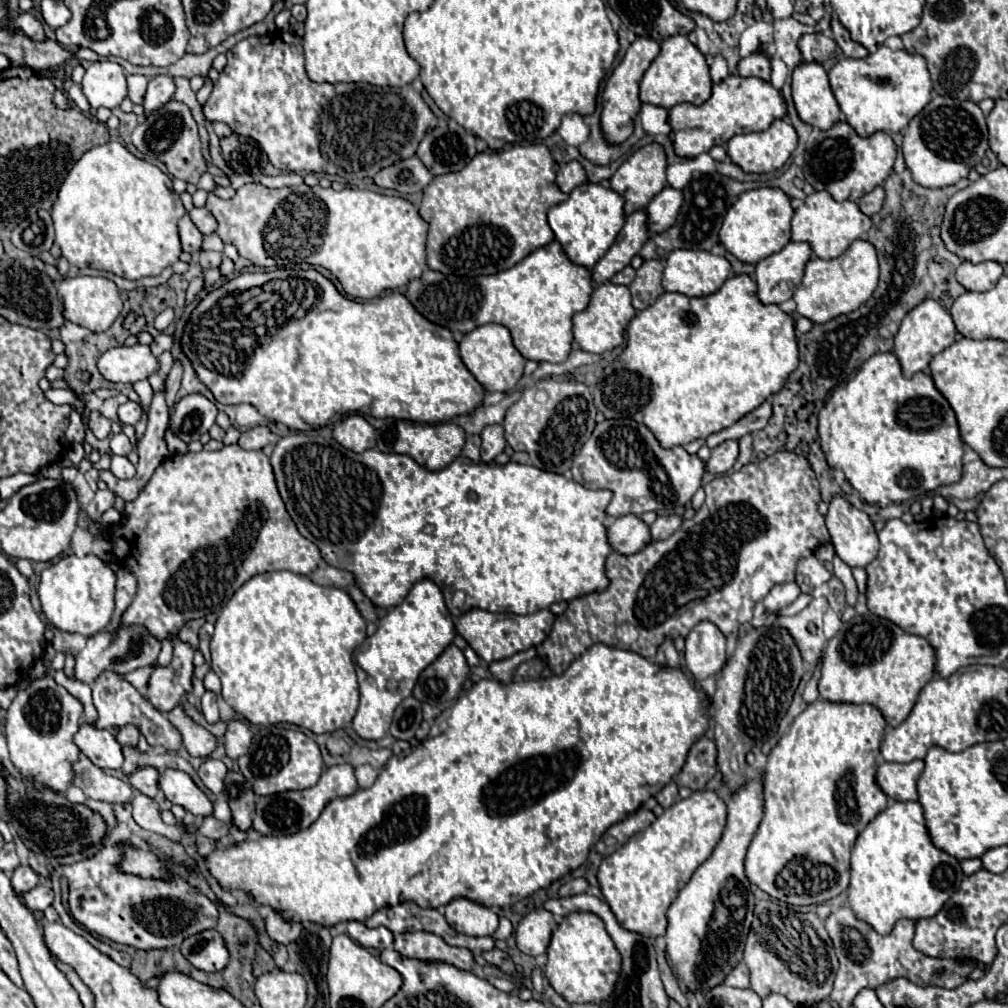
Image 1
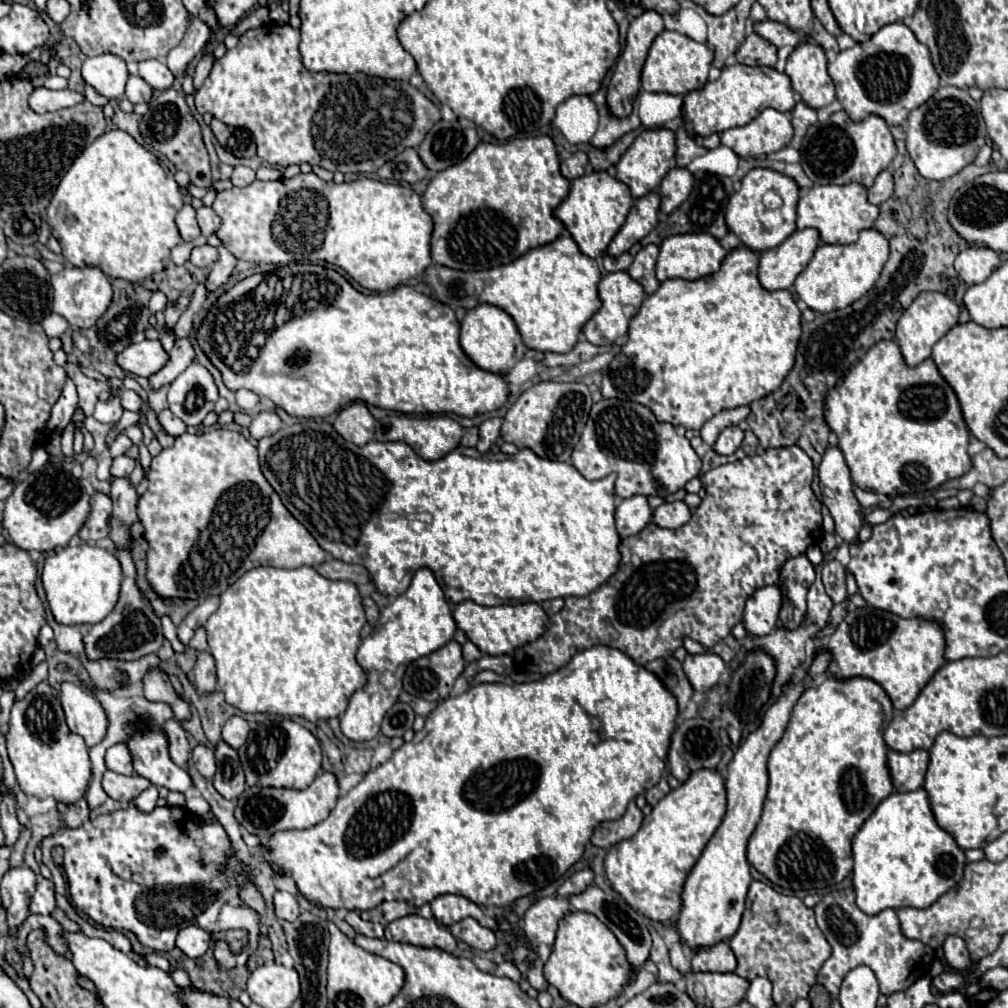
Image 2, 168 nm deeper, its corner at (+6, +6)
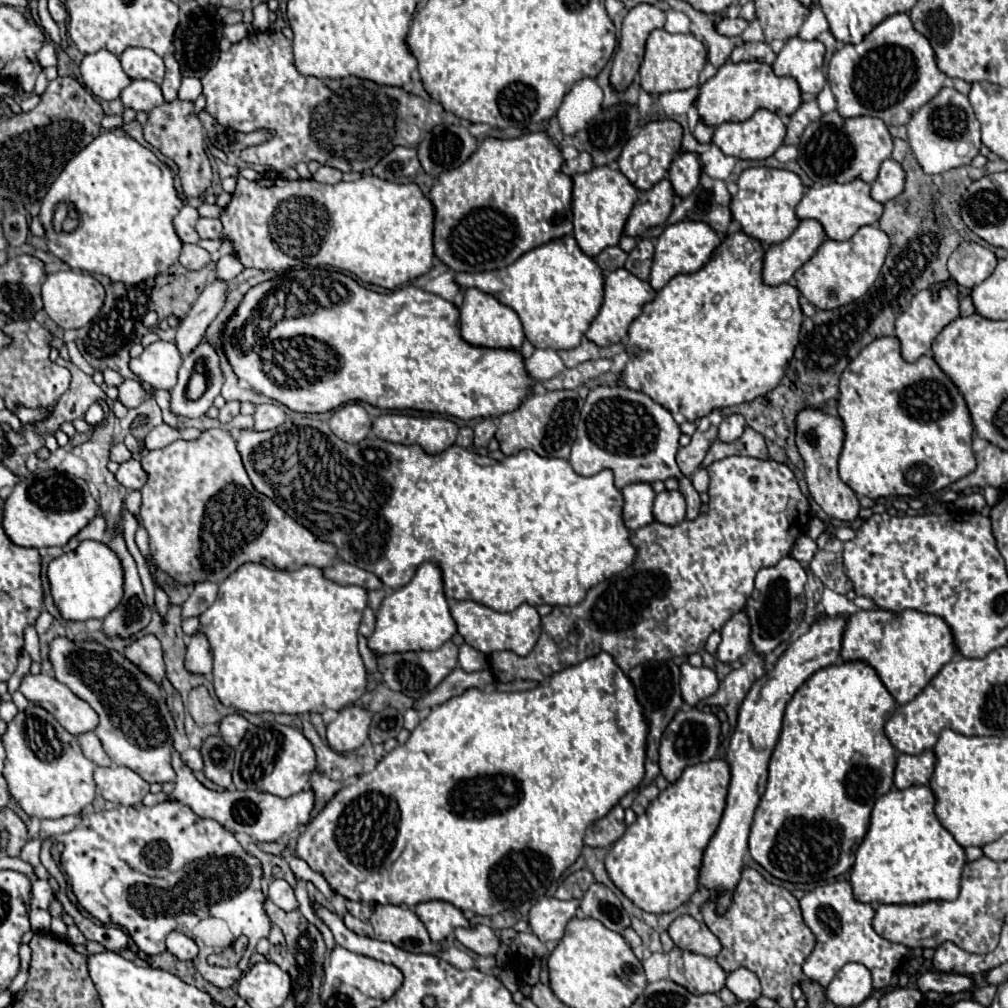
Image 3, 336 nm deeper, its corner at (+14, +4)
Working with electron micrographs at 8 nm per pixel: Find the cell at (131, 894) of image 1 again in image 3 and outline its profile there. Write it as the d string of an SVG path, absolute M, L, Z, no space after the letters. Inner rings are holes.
M164 801L154 807L114 807L110 811L84 811L80 825L76 825L70 833L56 835L56 841L64 843L64 851L60 857L60 865L70 879L72 893L76 895L80 907L96 917L104 925L120 925L124 927L140 951L146 955L160 955L166 951L166 935L170 931L182 931L192 937L192 929L200 921L198 911L208 913L208 917L218 917L228 923L234 935L246 935L250 941L250 949L242 957L240 969L224 969L208 965L208 955L212 947L206 947L200 939L196 939L200 953L196 957L198 973L214 983L216 987L232 987L238 977L246 971L250 953L256 951L256 943L270 933L270 921L264 913L264 893L260 889L262 867L260 861L248 855L240 843L234 839L230 831L226 831L218 821L204 819L194 815L190 807L178 801ZM114 883L114 899L106 895L104 885Z

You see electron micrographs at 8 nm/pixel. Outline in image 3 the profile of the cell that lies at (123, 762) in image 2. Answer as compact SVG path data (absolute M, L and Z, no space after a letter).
M86 733L86 735L80 735L80 747L84 751L84 755L94 761L96 765L100 767L112 767L112 759L106 755L100 739L94 735L94 733Z

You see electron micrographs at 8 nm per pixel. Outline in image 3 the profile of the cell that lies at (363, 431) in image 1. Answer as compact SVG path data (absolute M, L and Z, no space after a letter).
M346 403L338 407L330 417L330 429L346 443L360 443L370 433L372 419L358 403Z

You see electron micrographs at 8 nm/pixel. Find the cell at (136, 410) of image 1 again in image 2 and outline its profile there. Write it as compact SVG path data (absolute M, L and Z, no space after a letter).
M124 389L120 393L120 399L122 399L122 407L128 409L128 411L140 411L140 407L142 407L142 399L140 399L140 395L136 391Z

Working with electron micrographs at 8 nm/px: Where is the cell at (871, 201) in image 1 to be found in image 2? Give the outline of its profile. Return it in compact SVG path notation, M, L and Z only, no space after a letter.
M884 169L876 177L874 185L868 189L868 201L874 203L874 205L880 205L886 199L890 199L892 195L894 195L894 177L892 177L892 173L888 169Z

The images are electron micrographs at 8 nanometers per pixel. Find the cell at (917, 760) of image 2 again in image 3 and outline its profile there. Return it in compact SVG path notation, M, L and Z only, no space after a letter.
M926 751L926 769L924 769L924 753L920 755L898 755L896 771L894 771L894 787L908 789L912 785L928 783L934 771L934 753Z

